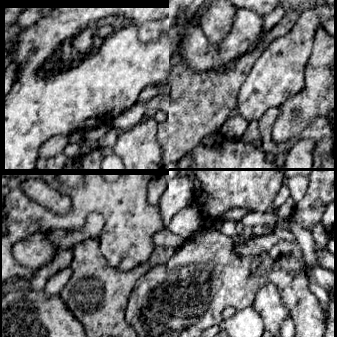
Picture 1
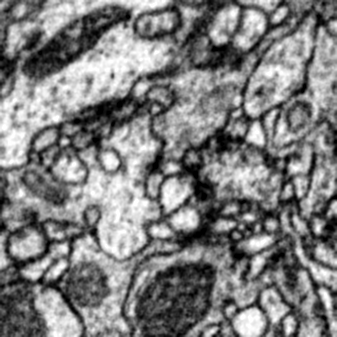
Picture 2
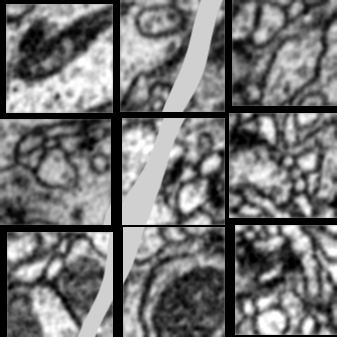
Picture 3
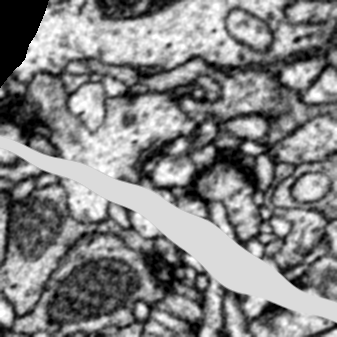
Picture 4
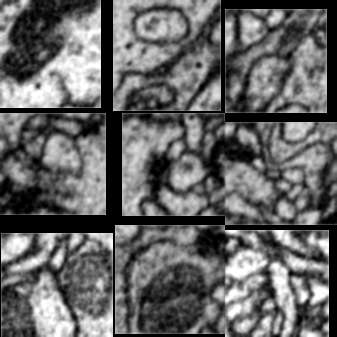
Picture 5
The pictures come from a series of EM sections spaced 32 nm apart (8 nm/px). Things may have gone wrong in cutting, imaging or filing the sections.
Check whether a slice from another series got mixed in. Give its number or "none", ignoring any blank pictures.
none

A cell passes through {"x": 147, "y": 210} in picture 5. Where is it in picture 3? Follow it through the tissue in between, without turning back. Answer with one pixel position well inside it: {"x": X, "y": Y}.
{"x": 175, "y": 234}

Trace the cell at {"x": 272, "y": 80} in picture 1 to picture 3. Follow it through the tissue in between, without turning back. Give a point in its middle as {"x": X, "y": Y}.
{"x": 296, "y": 64}

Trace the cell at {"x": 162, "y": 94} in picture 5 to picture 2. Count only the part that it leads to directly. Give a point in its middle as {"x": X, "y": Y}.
{"x": 162, "y": 96}

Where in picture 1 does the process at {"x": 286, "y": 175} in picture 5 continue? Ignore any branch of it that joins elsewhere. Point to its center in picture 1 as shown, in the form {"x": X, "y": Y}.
{"x": 300, "y": 159}

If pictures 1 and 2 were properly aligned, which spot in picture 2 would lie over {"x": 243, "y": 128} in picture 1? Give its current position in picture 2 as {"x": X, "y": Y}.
{"x": 247, "y": 129}

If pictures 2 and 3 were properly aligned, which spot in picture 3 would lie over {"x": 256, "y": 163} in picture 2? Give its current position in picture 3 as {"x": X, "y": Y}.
{"x": 267, "y": 159}

